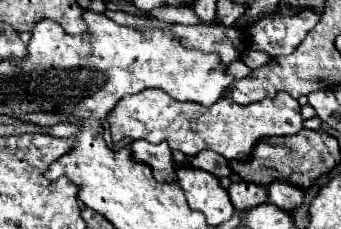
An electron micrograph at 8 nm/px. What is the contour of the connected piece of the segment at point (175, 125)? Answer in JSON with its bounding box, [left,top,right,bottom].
[107,88,303,160]

